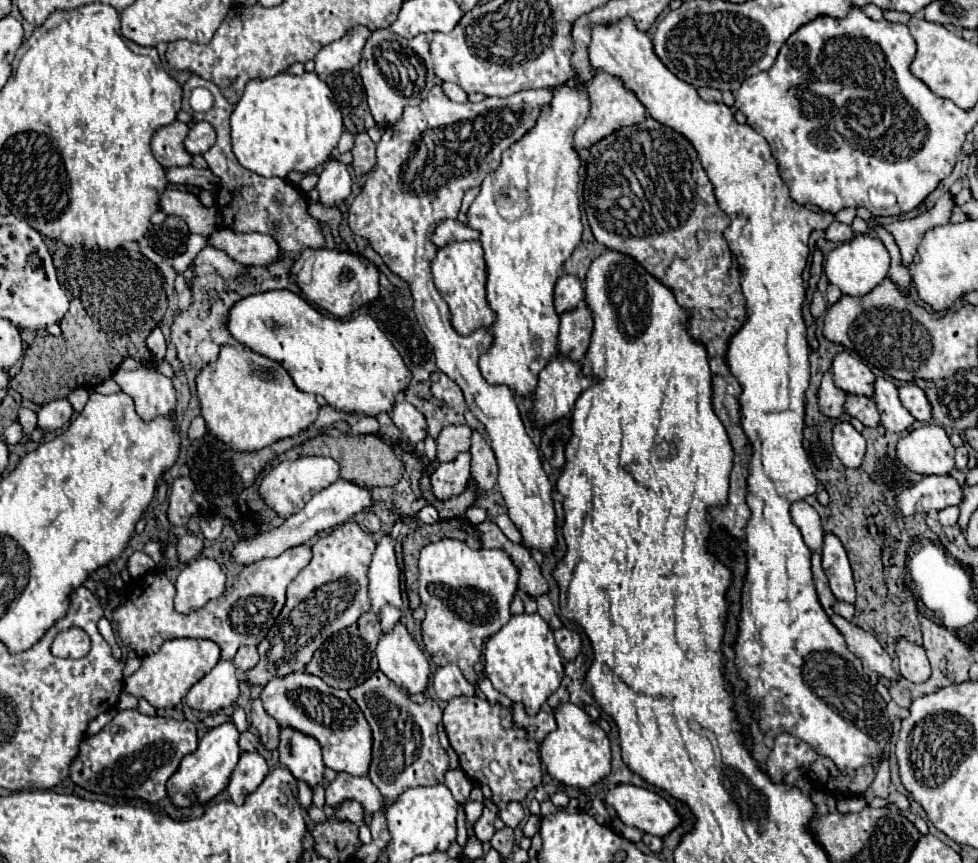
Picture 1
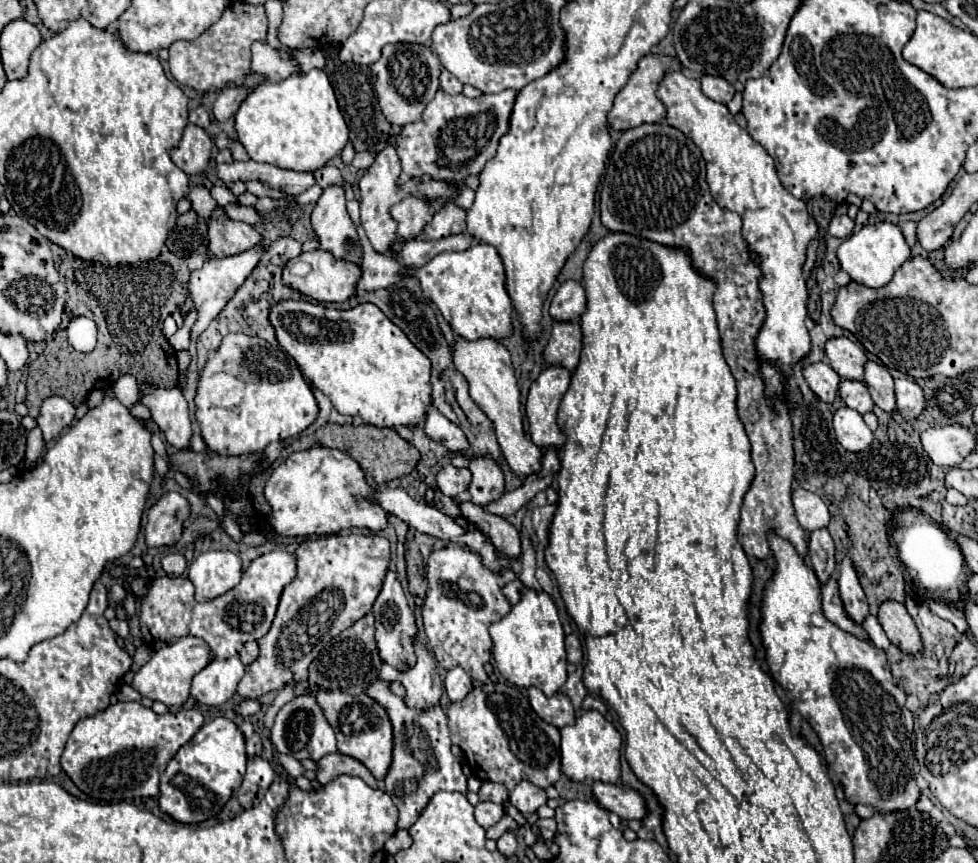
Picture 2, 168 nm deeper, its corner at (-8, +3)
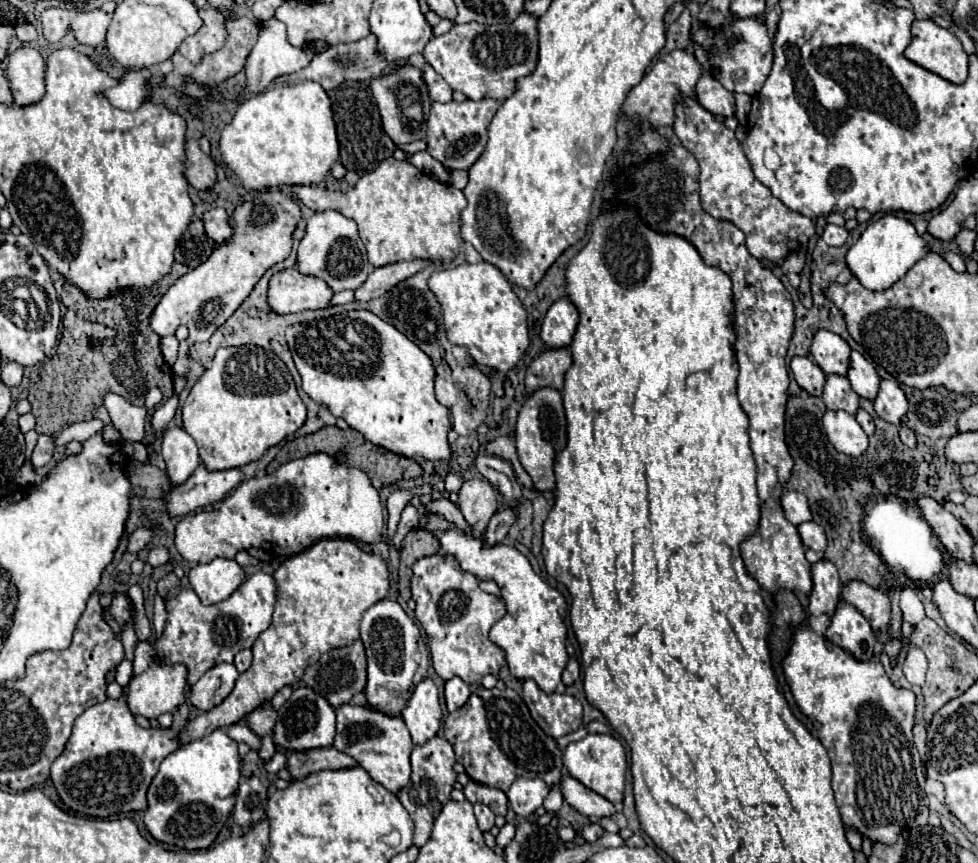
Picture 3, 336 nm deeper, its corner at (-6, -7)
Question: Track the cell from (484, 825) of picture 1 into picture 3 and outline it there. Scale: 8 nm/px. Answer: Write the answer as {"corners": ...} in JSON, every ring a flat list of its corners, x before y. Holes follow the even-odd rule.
{"corners":[[474,804,474,814,476,814,476,820,478,820,478,828,482,832,488,832,494,826,494,814,492,814,492,810,488,806]]}

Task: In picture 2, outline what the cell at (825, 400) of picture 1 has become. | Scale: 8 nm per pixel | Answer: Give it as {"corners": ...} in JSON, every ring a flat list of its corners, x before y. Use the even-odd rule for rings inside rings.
{"corners":[[814,362,802,368,806,384,812,388,812,392,824,400,824,402,834,402,838,396,838,384,840,376,834,372,834,368,826,362]]}

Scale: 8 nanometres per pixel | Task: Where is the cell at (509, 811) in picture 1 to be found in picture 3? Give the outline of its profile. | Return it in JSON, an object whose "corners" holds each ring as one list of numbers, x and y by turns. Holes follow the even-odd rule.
{"corners":[[520,778,516,780,508,790,508,802,510,808,520,818,530,818,544,802,544,796,550,792,550,788,542,780,528,780]]}

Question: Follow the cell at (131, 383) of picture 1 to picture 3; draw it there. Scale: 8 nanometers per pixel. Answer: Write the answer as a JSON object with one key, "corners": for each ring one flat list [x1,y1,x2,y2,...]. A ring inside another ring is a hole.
{"corners":[[178,426,164,430,162,456,166,462,166,472,176,486,184,484,184,480,188,480,188,476,196,470,196,464,200,464,196,442,186,430,180,430]]}

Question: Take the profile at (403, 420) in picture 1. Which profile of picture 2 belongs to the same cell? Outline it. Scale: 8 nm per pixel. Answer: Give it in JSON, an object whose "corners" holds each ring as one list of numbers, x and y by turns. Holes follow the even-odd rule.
{"corners":[[436,408,428,410,428,418,424,422,424,432,430,438,442,442,448,450,454,450,454,452,466,452,468,450,468,438,460,430,460,426,450,422]]}

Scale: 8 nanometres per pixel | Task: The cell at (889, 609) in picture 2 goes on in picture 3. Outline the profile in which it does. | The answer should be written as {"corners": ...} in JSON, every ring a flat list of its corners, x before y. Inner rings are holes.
{"corners":[[852,582,844,586,844,600,848,600,852,606,856,606,864,618,872,624,874,630,888,630,888,622,890,622,890,598,864,584,864,582]]}

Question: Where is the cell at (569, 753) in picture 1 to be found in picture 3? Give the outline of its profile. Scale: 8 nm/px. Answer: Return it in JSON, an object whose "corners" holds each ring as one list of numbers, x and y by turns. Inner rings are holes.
{"corners":[[588,734,578,742,570,742,564,750,564,766,572,778,582,782,586,788,604,796,612,804,622,802,624,776,626,776,626,750,620,740,610,734]]}

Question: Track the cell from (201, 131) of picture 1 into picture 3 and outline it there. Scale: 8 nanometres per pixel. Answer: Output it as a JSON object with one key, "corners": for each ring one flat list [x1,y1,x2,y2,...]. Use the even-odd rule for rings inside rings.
{"corners":[[270,18,266,22,262,22,260,24,258,42,252,48,252,52,248,56,248,62,246,62,246,84,238,92,238,102,244,102,250,96,264,94,266,90,270,90,270,86,274,84,276,78,304,70,312,62,312,58,314,58,314,50,310,50,310,48,296,48,296,46,292,46,288,42,288,38,286,38,286,26,280,20]]}

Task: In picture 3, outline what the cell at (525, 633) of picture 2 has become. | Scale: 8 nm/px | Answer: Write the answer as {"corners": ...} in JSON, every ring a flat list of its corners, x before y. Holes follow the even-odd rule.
{"corners":[[458,528,442,530,438,534,438,540,442,546,442,554,456,558,462,570,474,574,478,580,494,580,500,586,506,604,506,616,492,626,490,640,504,650,510,674,518,680,534,680,546,694,556,692,568,660,564,596,550,584,546,584,532,570,530,562,512,546,484,546,484,540,472,538]]}

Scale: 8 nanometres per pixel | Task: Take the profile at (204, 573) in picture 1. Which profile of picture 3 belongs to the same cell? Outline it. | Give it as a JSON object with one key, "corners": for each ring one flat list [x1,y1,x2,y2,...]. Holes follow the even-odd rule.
{"corners":[[216,558,208,564,198,564,188,574,190,586,204,604,226,600,242,582,244,570,228,558]]}

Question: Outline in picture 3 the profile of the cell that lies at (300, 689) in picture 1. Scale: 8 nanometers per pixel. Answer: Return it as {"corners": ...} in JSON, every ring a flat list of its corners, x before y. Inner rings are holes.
{"corners":[[354,704,338,706,336,718,338,718,338,730,334,738,334,748,358,760,358,764,370,774,370,778,382,784,386,790,398,792,400,788,404,788,410,776,412,740,402,718,384,714,370,706,366,708,366,706,354,706]]}

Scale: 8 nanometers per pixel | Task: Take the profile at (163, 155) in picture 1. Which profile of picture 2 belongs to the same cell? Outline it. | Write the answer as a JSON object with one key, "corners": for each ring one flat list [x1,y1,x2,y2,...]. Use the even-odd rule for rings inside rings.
{"corners":[[188,124,180,144,172,148,170,156,172,156,172,162,188,176,204,174,212,162,212,140,206,134,206,130,194,124]]}

